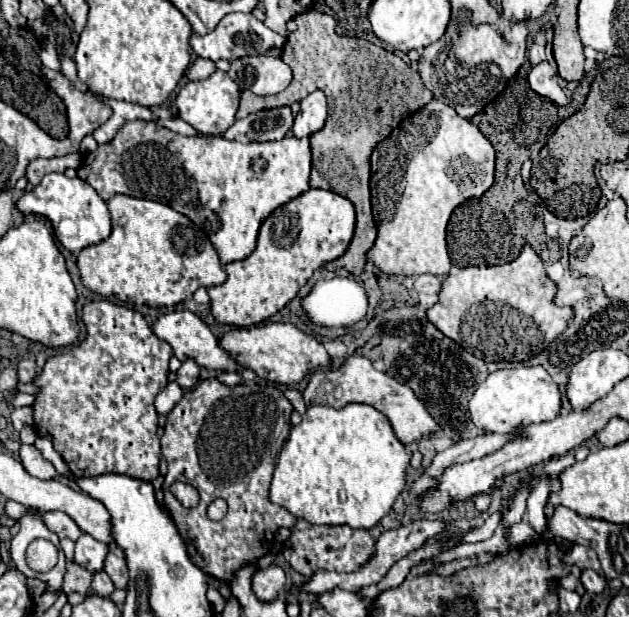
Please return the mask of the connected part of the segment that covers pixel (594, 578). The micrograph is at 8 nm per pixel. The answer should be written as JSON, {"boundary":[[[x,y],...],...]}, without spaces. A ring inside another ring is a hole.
{"boundary":[[[584,570],[580,580],[582,580],[584,588],[586,588],[588,592],[594,592],[594,594],[600,594],[600,592],[608,586],[606,578],[604,578],[604,576],[600,576],[600,574],[598,574],[598,572],[594,572],[594,570]]]}

